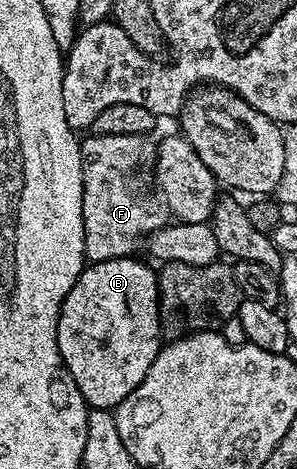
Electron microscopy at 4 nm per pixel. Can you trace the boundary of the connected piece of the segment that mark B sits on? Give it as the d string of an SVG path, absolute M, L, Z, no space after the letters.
M136 258L85 266L60 307L56 344L70 377L92 409L112 411L126 401L142 385L162 346L156 340L162 335L158 275Z

